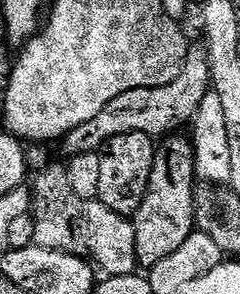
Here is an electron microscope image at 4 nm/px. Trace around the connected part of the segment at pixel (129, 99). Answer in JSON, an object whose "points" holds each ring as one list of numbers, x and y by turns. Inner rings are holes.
{"points":[[195,47,187,50,187,63,183,66,181,75,173,79,173,83,162,85,156,89,138,89,137,91,125,91,125,95,117,95,107,104,93,119,73,127,62,138,61,145,67,152,68,158,76,157,82,153,93,153,102,150,107,142,114,137,126,137,128,135,144,135,148,133,151,137,162,138,170,134,172,130,186,126,195,120,197,107,201,107,201,99,211,89,211,68,207,62,206,48],[175,128,175,129,171,129],[163,133,163,134,162,134]]}

